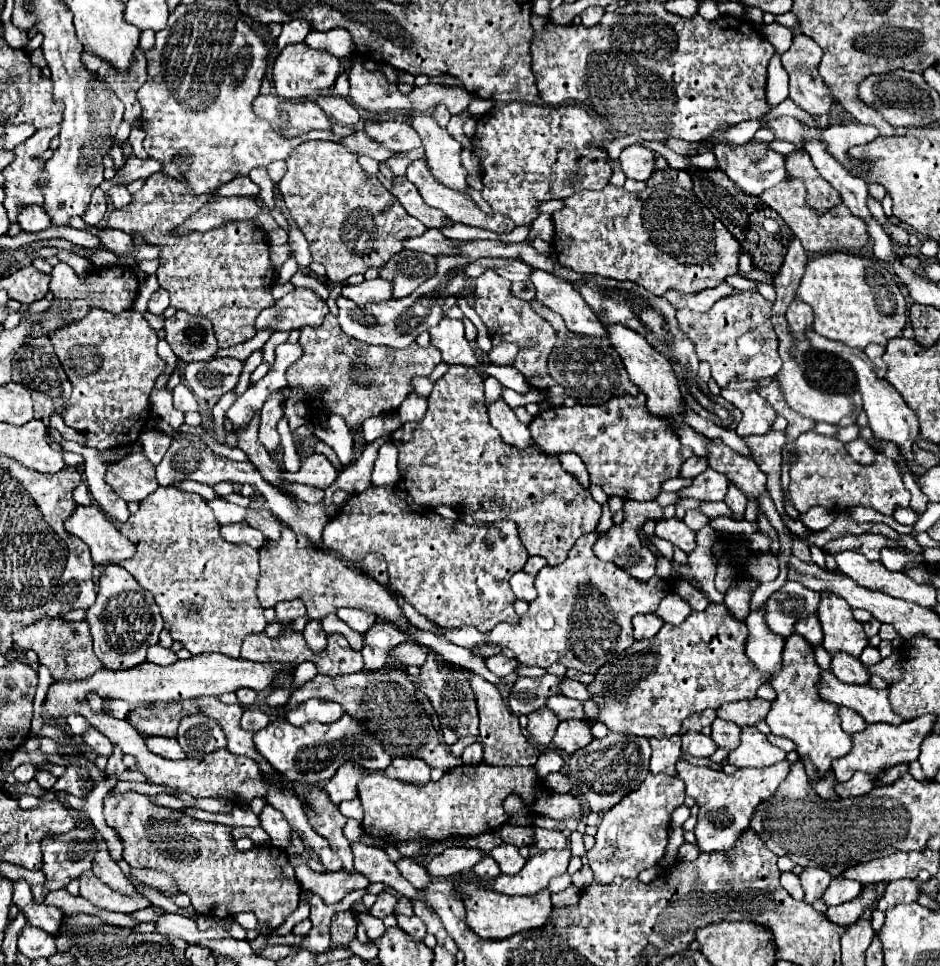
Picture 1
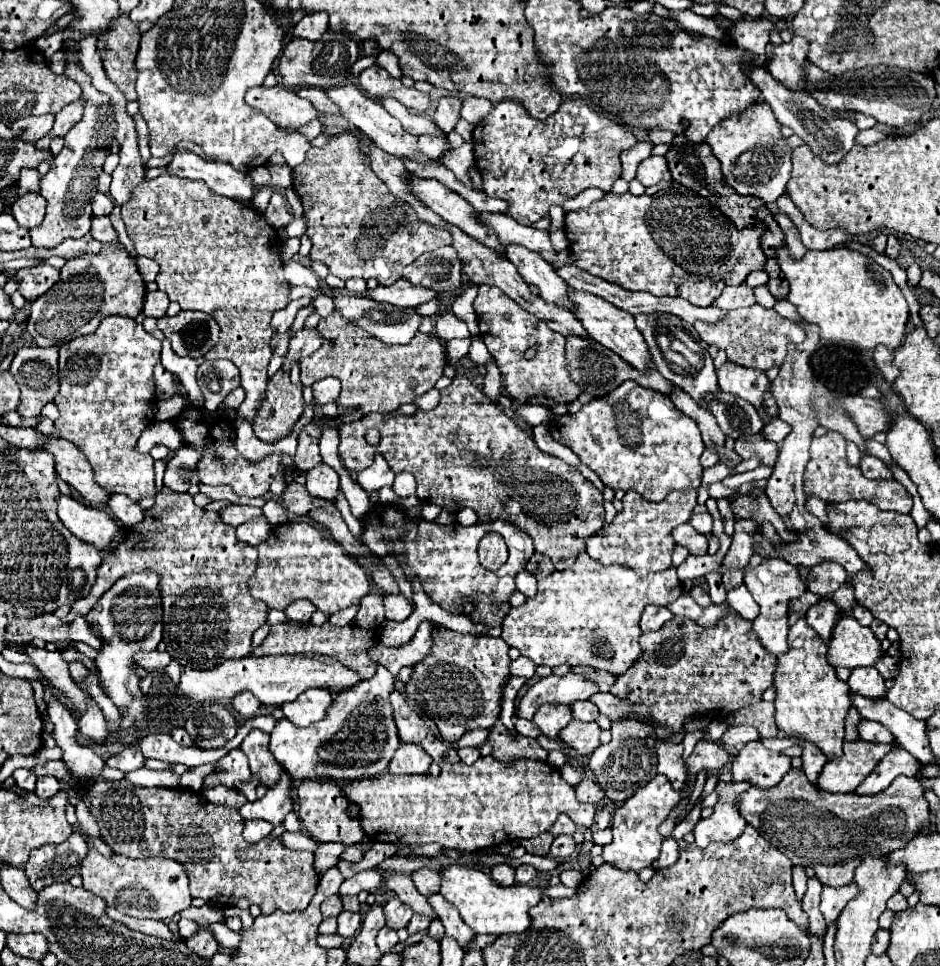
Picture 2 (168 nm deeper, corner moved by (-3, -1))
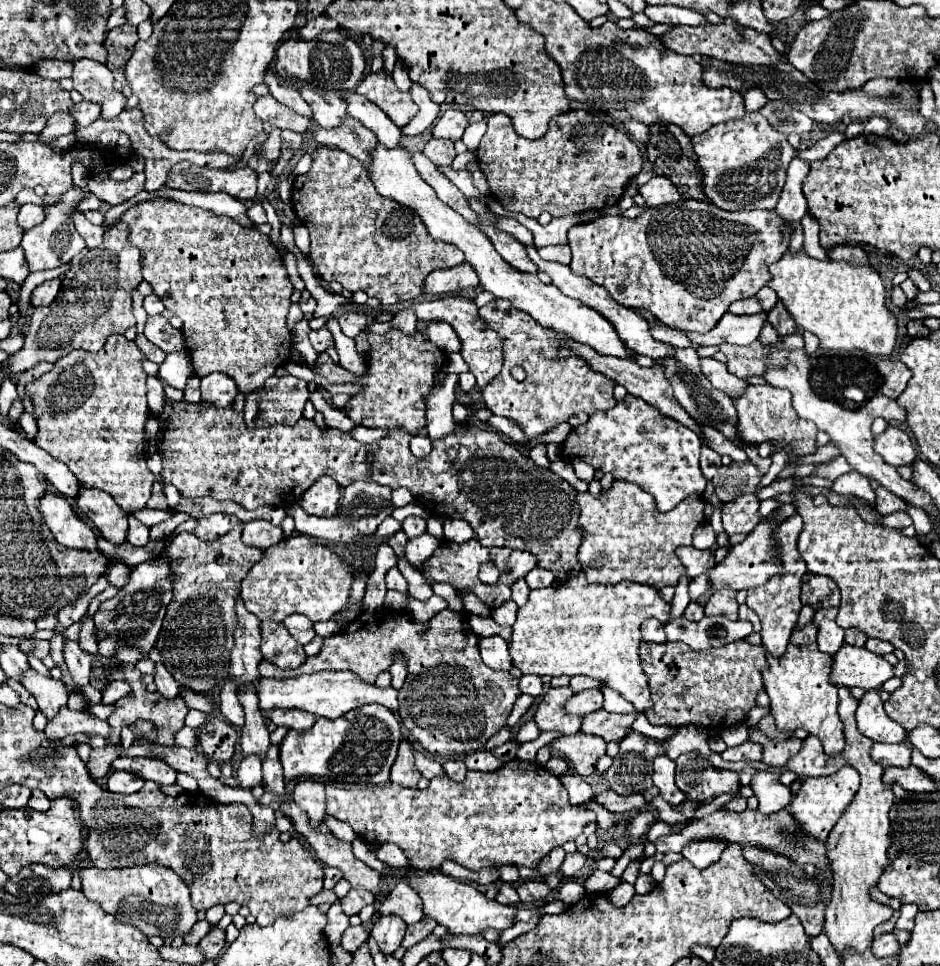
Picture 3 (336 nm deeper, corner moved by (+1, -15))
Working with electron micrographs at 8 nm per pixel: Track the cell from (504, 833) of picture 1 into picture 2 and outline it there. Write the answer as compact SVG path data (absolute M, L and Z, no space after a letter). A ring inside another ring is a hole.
M541 833L541 835L533 837L533 839L523 839L521 845L527 849L527 853L545 857L545 855L549 855L549 849L551 849L553 839L555 839L555 837L553 837L551 833Z

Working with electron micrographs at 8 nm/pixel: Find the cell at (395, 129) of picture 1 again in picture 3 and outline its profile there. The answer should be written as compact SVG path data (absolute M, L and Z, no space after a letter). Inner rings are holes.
M429 139L423 153L437 165L437 167L449 167L455 159L453 141L449 139Z

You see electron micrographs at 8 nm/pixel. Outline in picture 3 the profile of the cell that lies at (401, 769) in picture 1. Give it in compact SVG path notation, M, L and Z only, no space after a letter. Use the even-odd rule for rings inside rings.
M403 739L399 745L399 755L391 767L391 783L403 785L403 787L417 787L419 779L421 779L421 773L415 767L413 747L407 739Z

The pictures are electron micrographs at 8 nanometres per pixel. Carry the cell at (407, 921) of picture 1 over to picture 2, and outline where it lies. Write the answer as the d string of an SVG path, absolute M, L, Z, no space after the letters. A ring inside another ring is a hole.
M413 915L413 919L411 919L407 931L409 931L409 933L425 931L425 929L429 927L429 923L431 923L431 917L425 917L425 915Z

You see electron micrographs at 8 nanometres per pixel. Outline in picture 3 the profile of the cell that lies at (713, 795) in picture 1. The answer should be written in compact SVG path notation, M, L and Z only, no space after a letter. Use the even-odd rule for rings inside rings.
M705 839L705 841L697 841L697 843L689 843L689 847L685 847L681 853L685 859L689 859L697 869L709 867L711 863L715 863L721 853L725 851L725 839Z

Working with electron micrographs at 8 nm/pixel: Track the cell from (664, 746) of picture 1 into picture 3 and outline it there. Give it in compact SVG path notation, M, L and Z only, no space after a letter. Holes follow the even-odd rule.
M661 755L653 761L653 783L659 787L661 797L669 805L679 805L685 801L685 793L681 793L675 785L675 761L671 761L667 755Z

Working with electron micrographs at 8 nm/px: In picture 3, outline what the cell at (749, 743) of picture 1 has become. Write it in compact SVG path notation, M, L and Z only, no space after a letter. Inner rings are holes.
M755 771L751 779L753 795L759 801L761 813L775 813L791 803L791 789L779 781L773 771Z

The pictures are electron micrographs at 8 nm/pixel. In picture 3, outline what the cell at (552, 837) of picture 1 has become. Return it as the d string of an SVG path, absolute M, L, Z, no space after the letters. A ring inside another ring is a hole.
M567 853L565 861L559 867L559 871L565 877L575 877L579 873L579 869L583 867L583 863L585 863L585 855L581 855L581 853Z

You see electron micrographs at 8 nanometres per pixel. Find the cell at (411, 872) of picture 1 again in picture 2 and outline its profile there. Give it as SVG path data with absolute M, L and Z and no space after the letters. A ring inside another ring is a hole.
M435 893L435 895L429 897L429 905L431 905L433 911L437 913L437 917L441 919L441 923L443 923L443 927L445 927L445 935L455 937L457 943L459 943L463 949L469 949L469 945L471 945L471 941L477 937L477 933L473 933L473 929L469 929L469 927L461 921L457 909L453 909L453 905L449 905L439 893Z

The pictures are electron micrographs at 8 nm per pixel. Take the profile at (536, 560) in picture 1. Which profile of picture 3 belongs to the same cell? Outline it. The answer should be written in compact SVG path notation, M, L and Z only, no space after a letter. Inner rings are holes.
M535 567L535 569L531 569L531 571L527 573L525 581L527 581L527 585L529 585L531 589L541 589L541 587L553 585L555 577L553 577L551 571L547 571L547 569L543 569L543 567Z

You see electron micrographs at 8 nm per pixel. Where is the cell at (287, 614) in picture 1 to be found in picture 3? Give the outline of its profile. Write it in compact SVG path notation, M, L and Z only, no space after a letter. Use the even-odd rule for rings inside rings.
M289 615L285 621L283 621L285 629L301 643L309 643L313 637L315 637L315 631L313 631L313 621L311 619L305 619L305 615Z

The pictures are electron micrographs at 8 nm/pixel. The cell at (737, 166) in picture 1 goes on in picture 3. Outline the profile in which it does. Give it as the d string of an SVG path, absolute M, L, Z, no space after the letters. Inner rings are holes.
M745 113L741 119L713 125L705 133L695 135L691 141L699 157L699 169L705 175L705 195L713 205L727 211L771 211L777 205L795 149L787 143L785 135L777 133L769 125L765 117L759 113Z

